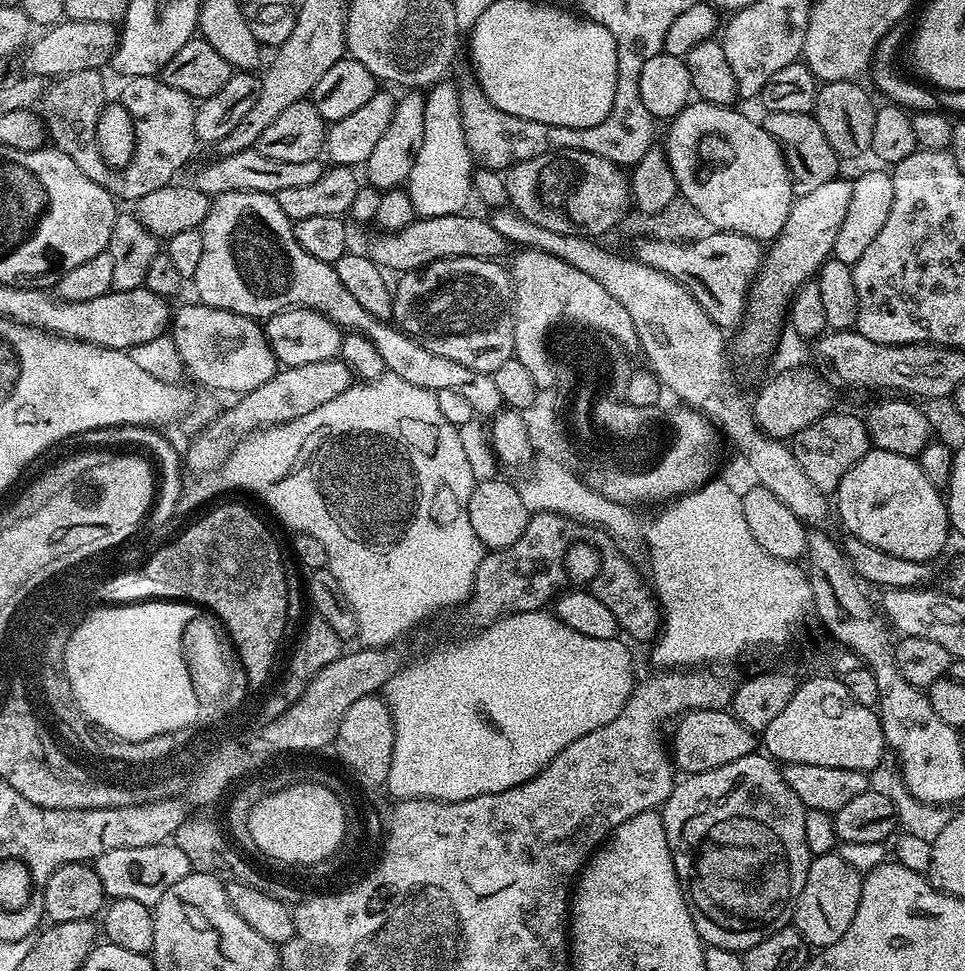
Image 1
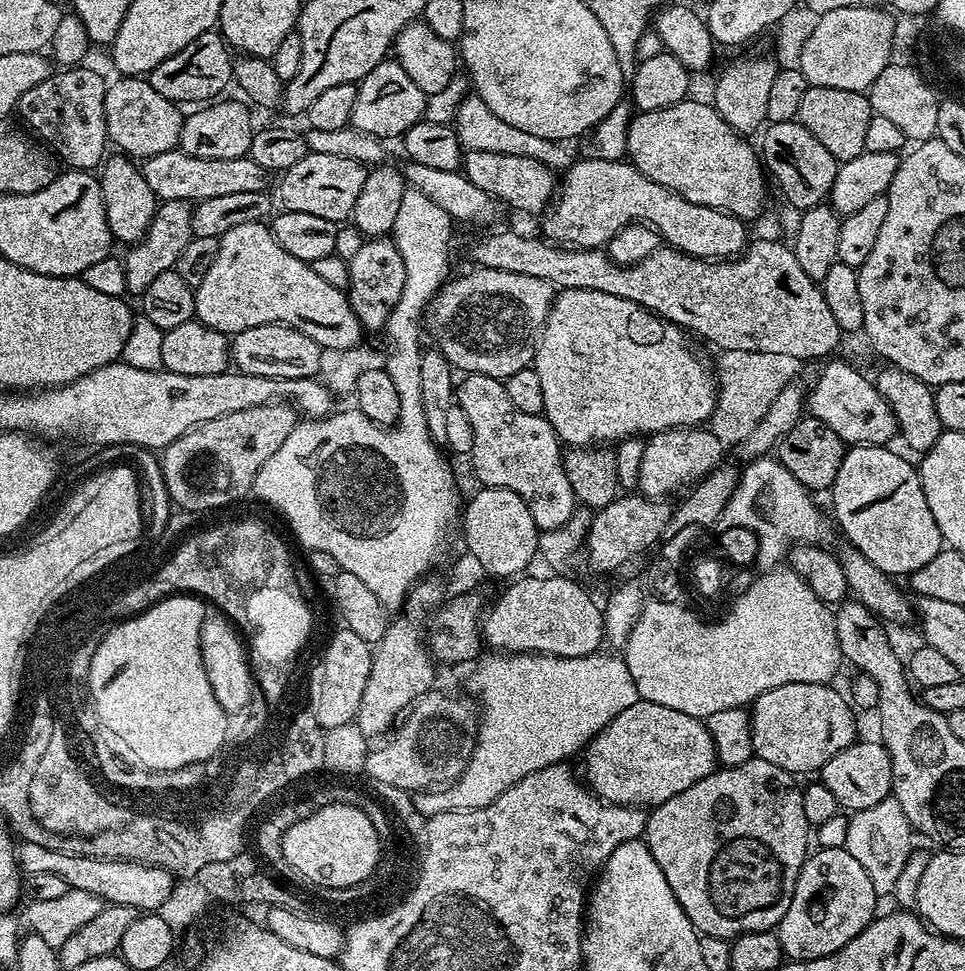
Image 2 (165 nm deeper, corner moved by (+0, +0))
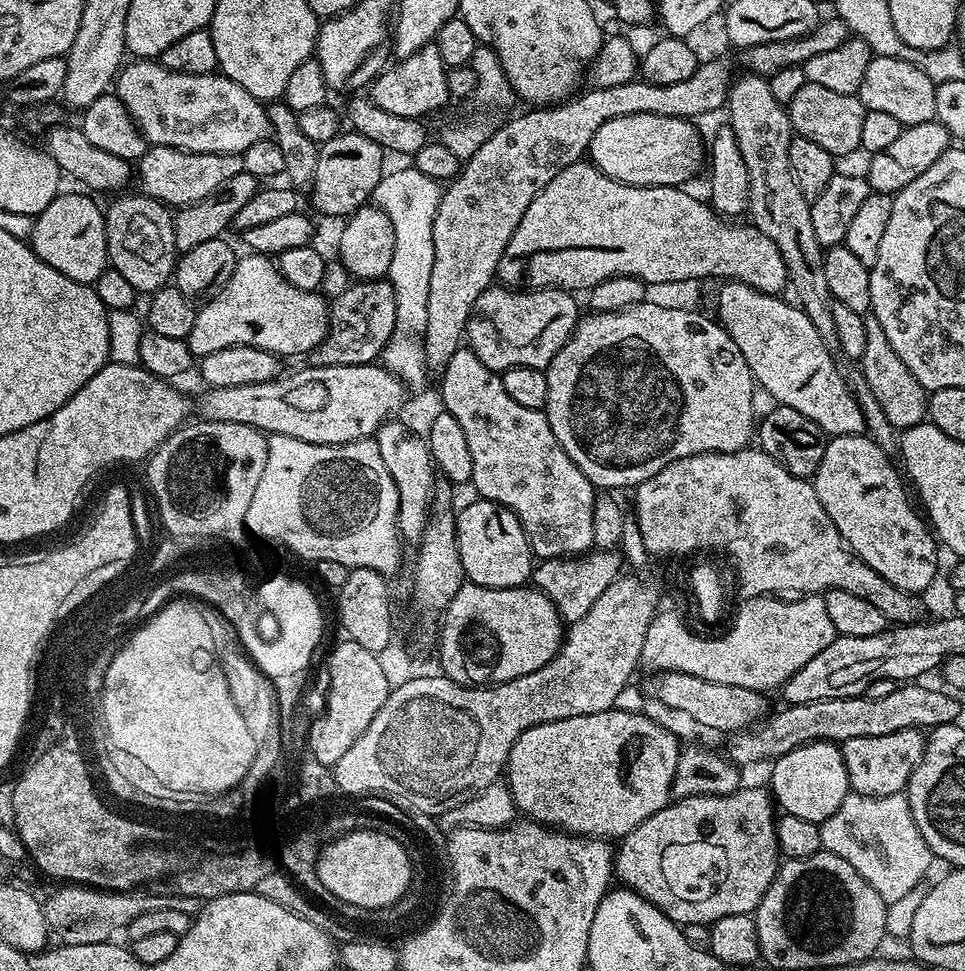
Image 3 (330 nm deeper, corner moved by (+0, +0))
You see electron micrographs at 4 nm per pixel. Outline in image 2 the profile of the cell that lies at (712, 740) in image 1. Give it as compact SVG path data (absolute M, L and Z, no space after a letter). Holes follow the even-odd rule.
M638 698L634 702L634 706L626 706L626 710L622 710L622 714L618 714L618 718L607 721L603 727L605 728L589 742L588 749L584 752L585 777L583 776L583 779L586 781L587 787L591 788L601 800L609 804L622 804L625 806L655 806L661 804L678 794L682 794L682 790L690 790L690 786L694 786L694 782L706 778L712 772L715 772L718 767L716 751L714 750L714 738L710 738L707 723L701 717L682 714L682 710L670 710L670 706L658 706L658 702Z

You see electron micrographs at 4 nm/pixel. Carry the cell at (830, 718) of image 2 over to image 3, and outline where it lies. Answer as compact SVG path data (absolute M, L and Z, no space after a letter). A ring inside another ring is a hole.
M661 672L655 677L656 696L672 712L681 712L689 716L696 724L704 728L713 728L716 732L727 734L751 728L769 715L768 696L755 692L746 686L726 686L718 682L706 682L706 678L694 678L681 672Z

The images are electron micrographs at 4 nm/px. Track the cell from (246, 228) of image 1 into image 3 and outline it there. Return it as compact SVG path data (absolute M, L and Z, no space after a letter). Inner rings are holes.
M259 254L244 255L237 259L234 274L230 274L230 282L222 286L217 296L199 305L194 318L194 330L190 330L187 339L188 349L192 351L193 357L214 354L214 350L226 350L226 346L258 346L258 350L273 352L275 356L281 358L313 352L328 333L329 301L319 291L298 290L298 286L286 282L273 257Z

